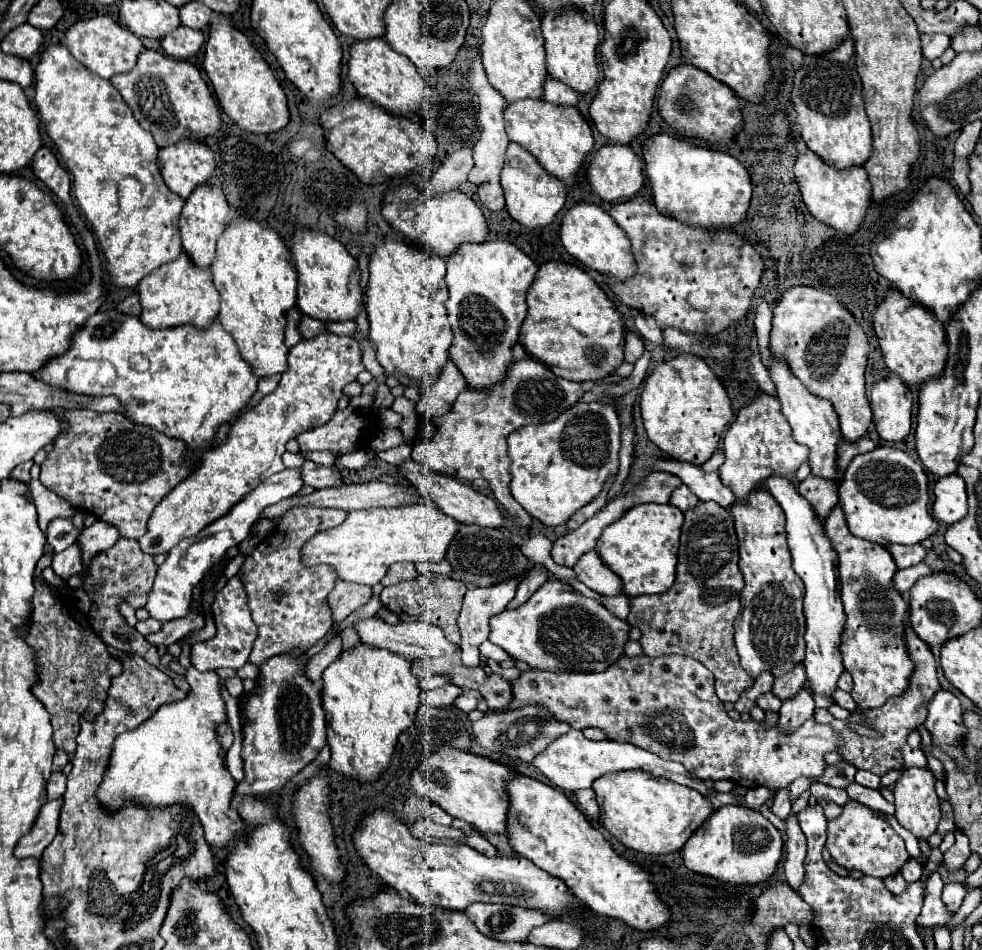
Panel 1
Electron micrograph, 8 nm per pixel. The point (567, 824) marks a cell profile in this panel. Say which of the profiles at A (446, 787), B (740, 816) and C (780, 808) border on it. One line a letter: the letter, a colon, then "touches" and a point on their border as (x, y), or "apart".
A: touches (508, 801)
B: apart
C: apart

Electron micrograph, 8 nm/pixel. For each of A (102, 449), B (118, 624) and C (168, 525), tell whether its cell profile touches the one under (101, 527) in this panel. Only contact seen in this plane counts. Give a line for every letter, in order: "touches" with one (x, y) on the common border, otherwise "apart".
A: touches (112, 524)
B: touches (102, 551)
C: apart

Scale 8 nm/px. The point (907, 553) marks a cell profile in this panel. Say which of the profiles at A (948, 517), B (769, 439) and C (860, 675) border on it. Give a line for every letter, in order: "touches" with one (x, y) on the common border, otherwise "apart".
A: apart
B: apart
C: touches (892, 557)

